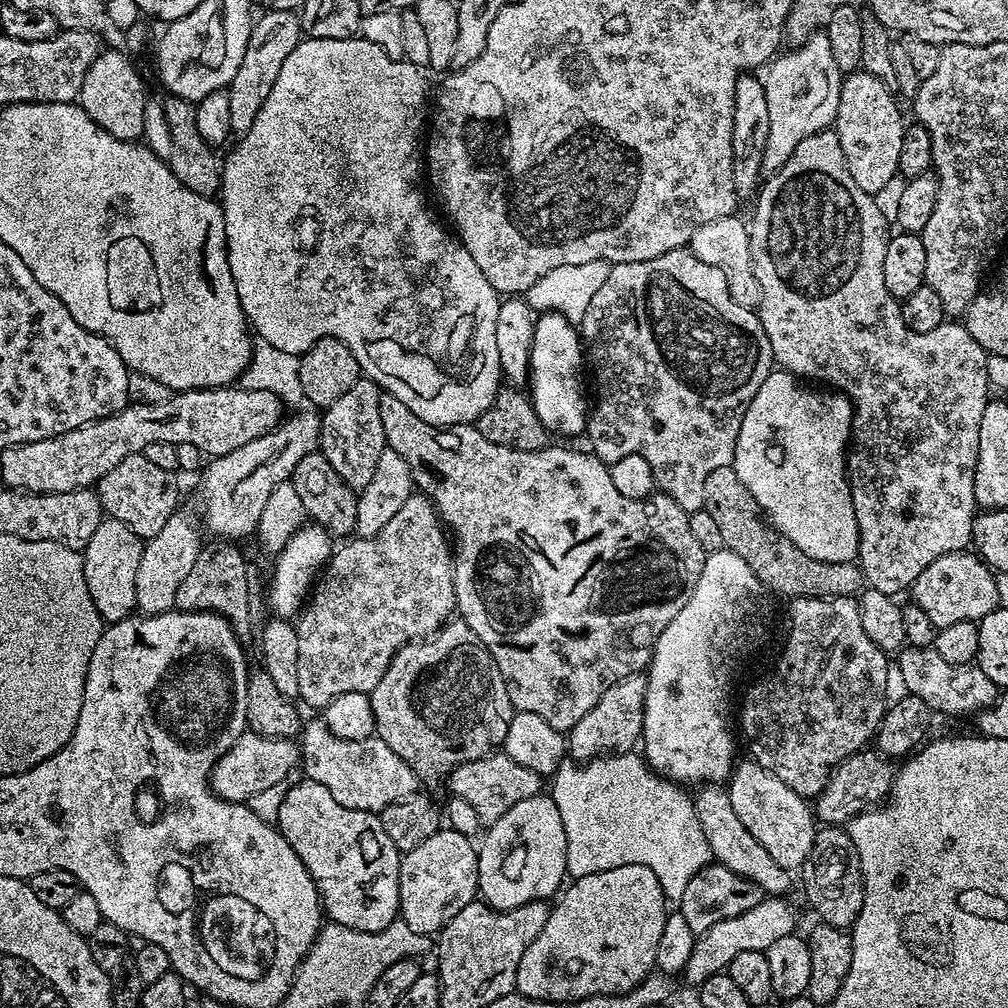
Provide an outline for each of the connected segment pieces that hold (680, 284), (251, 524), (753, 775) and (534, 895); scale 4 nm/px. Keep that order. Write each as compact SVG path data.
M687 247L675 248L666 254L658 254L658 258L650 258L646 262L626 262L625 264L614 264L608 269L608 277L606 282L602 282L598 294L594 294L594 298L590 298L590 307L586 309L586 314L582 318L582 322L578 325L578 331L581 341L584 345L587 363L590 365L590 376L596 379L596 396L594 392L594 403L591 405L588 413L588 427L586 429L586 437L592 445L590 451L592 455L597 456L603 464L612 465L618 462L618 458L626 458L626 454L642 454L642 458L646 458L646 462L650 462L650 470L654 470L654 478L656 479L656 487L663 495L674 498L678 502L678 506L682 506L682 510L686 513L696 512L704 506L704 491L706 490L706 477L719 468L731 468L732 459L734 458L734 450L738 442L738 430L742 430L742 418L746 414L746 406L750 402L750 398L754 398L754 394L758 394L758 386L762 386L762 382L766 382L768 373L773 371L774 361L772 359L772 351L770 350L770 342L766 338L766 330L762 330L762 322L759 315L753 309L742 306L738 302L734 302L734 298L730 298L730 290L726 286L726 274L722 270L718 270L718 266L710 266L707 262L702 262L702 258L698 258Z
M308 410L312 412L300 412L297 416L289 415L287 419L276 425L271 432L262 434L258 438L254 438L254 442L246 442L246 446L238 446L238 450L230 450L230 454L222 454L221 456L209 459L206 467L203 469L202 475L199 477L200 480L200 496L204 499L204 524L203 527L213 532L213 537L219 538L224 542L240 542L245 538L251 537L256 531L258 526L258 518L262 518L262 509L266 507L266 502L270 499L270 494L274 491L276 484L287 484L292 479L294 474L294 468L301 462L302 458L311 452L317 451L320 447L320 417L321 413L316 410Z
M743 760L733 767L732 775L726 781L726 791L730 806L734 806L734 814L738 814L742 826L746 826L746 830L750 830L750 834L762 842L778 866L789 870L799 869L814 846L818 829L813 805L805 797L794 794L794 790L790 790L782 778L763 768L756 760Z
M541 794L534 798L525 798L523 802L510 806L510 810L506 810L506 814L498 818L498 822L487 825L483 836L484 841L479 841L478 844L478 886L480 887L478 896L489 908L494 908L498 912L514 910L535 900L547 901L548 896L555 897L561 891L568 870L566 826L562 826L562 814L558 806L554 806L551 795Z

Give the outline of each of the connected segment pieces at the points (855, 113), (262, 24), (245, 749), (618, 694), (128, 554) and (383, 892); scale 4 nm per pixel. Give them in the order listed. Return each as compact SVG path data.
M863 70L847 73L840 86L834 131L842 146L850 178L854 178L854 182L858 182L858 186L869 194L881 190L900 170L902 142L906 139L906 132L895 99L897 97L889 85Z
M268 10L265 16L260 16L257 20L255 17L254 23L248 29L242 66L238 66L238 74L234 74L226 89L230 94L230 126L233 133L243 134L250 128L254 118L258 118L258 110L262 110L262 102L266 102L270 95L270 89L281 71L282 62L286 61L301 39L300 17L296 12Z
M245 730L242 738L238 738L238 742L234 742L234 746L230 746L230 750L226 750L226 754L222 754L222 758L218 758L212 767L212 790L235 804L250 802L254 794L262 794L262 790L267 790L269 786L285 783L295 768L297 771L301 760L302 755L295 739L279 740Z
M635 672L622 682L614 682L598 703L566 733L566 748L571 759L577 762L599 760L601 756L617 752L633 751L644 735L644 699L648 677L644 672Z
M106 516L103 517L90 537L90 542L82 550L86 586L94 606L105 625L116 624L137 611L135 580L138 579L138 562L142 558L145 541L126 526L126 522Z
M300 778L296 785L293 783L289 787L274 823L286 838L286 842L290 842L294 854L302 858L302 866L306 866L306 870L316 881L323 915L331 923L341 924L359 932L380 932L398 919L398 874L402 853L386 834L377 813L342 806L342 802L334 802L334 794L330 794L326 786L307 778Z

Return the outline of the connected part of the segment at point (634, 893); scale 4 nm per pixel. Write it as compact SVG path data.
M614 866L614 870L602 870L598 874L586 874L582 878L572 880L559 893L556 902L556 905L554 903L551 905L546 918L546 926L542 926L542 934L538 934L538 938L534 938L534 942L530 942L530 946L526 946L526 954L522 954L522 962L518 962L515 991L519 992L521 996L529 996L535 1000L549 1000L557 1006L563 1006L571 1000L581 1000L591 996L621 996L624 992L637 988L646 977L652 975L656 968L658 938L662 938L666 901L657 876L649 868L646 866Z

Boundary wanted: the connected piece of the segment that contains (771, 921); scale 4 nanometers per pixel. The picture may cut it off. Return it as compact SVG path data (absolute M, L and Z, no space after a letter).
M768 896L760 900L758 906L738 914L734 918L726 918L718 922L718 926L710 926L710 930L699 933L696 937L696 945L690 954L690 962L684 967L682 976L699 986L706 982L714 974L725 971L734 957L746 950L758 950L766 952L767 948L778 938L783 938L797 931L796 912L787 904L787 899L778 896Z

